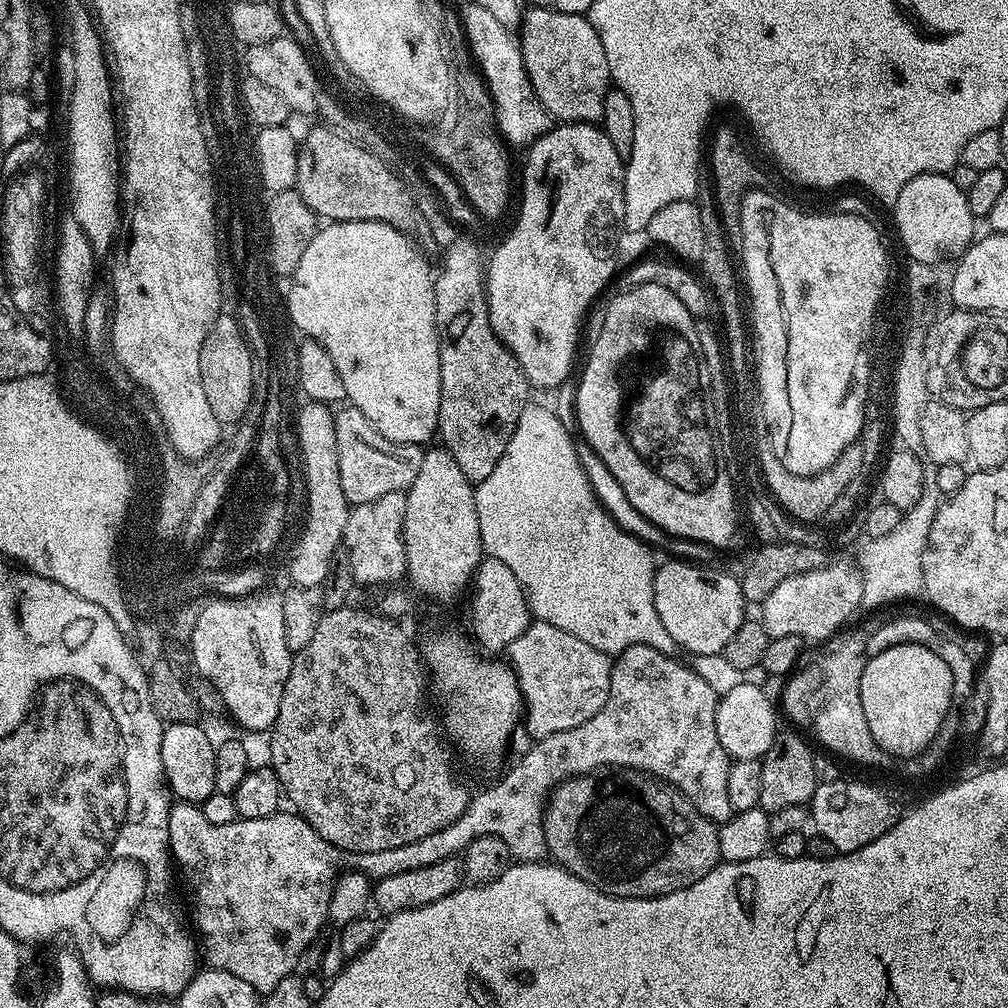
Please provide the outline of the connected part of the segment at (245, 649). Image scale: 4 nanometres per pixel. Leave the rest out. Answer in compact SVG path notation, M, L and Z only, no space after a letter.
M257 591L235 598L212 598L192 624L192 664L220 695L224 708L244 728L267 733L278 718L278 702L294 653L286 646L286 622L282 622L282 595Z

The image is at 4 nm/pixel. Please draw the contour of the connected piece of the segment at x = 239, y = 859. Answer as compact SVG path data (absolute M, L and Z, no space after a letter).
M176 802L168 810L168 851L179 875L180 872L184 875L184 884L188 887L188 900L192 903L192 920L196 923L194 932L198 937L198 948L202 953L203 963L226 974L234 974L234 978L242 978L242 982L246 982L246 986L253 988L256 993L267 994L270 990L274 990L274 986L278 986L278 982L282 982L282 978L293 975L297 971L296 967L299 966L300 959L302 961L305 959L314 938L318 933L325 931L332 888L336 885L336 877L342 868L340 865L342 853L333 844L323 840L295 811L281 810L270 814L270 818L249 820L237 818L226 826L214 826L214 822L207 821L203 807L187 802Z

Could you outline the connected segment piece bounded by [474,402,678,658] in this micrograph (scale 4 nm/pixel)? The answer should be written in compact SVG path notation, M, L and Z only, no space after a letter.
M532 402L522 410L522 418L518 418L518 426L510 442L506 442L502 458L498 458L498 466L474 488L478 530L485 553L510 566L535 619L550 622L550 626L558 626L558 630L566 630L574 638L582 638L582 642L594 646L594 650L602 650L609 658L635 644L676 656L678 645L666 634L666 626L662 626L662 618L658 618L654 606L658 560L638 537L623 532L604 513L580 465L572 435L551 407L543 408Z

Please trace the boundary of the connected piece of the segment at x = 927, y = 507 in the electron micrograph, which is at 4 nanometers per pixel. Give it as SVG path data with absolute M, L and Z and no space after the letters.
M932 474L925 475L924 489L914 502L915 509L905 523L900 524L887 539L877 540L864 550L863 562L865 568L866 589L865 599L870 610L878 610L883 604L892 604L895 600L908 600L911 596L920 596L924 590L924 575L922 574L922 558L924 549L928 547L930 526L934 522L937 510L940 509L942 495Z

